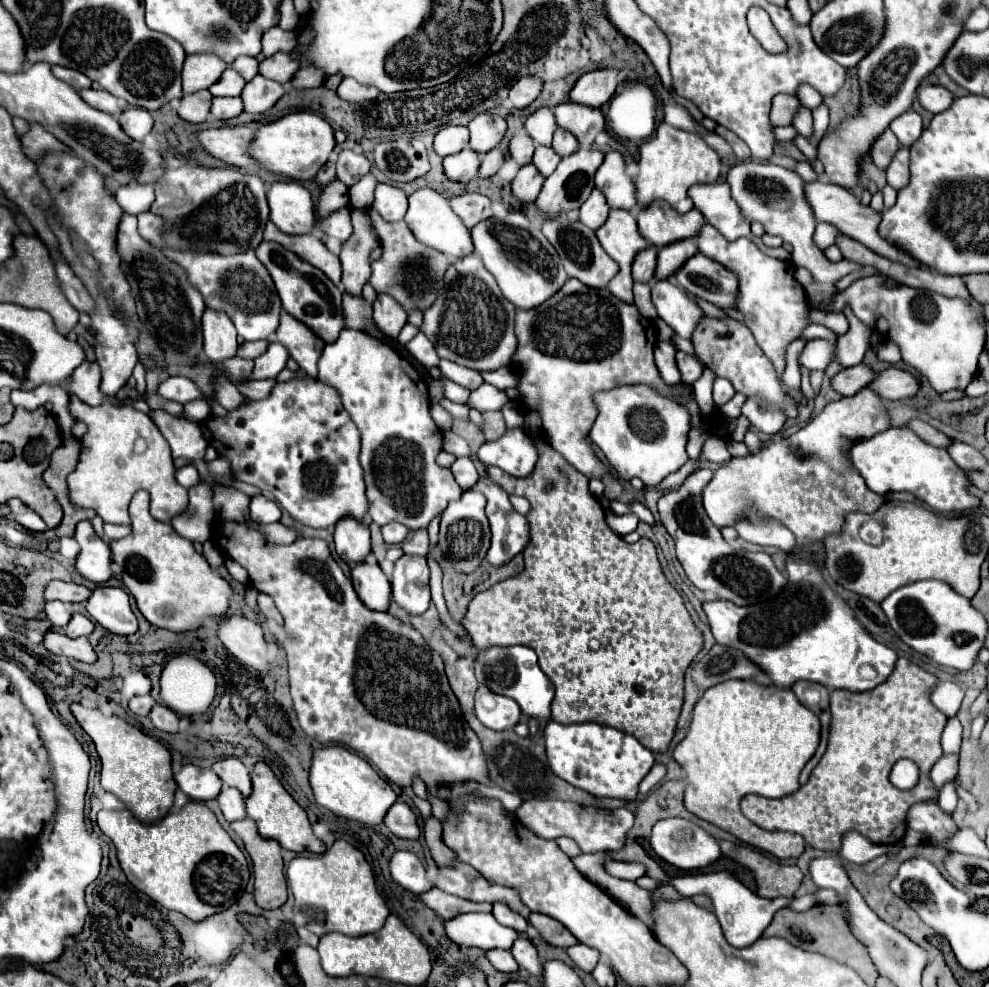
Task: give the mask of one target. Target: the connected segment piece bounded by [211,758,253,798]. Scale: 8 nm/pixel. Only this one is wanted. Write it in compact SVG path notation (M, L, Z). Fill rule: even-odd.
M223 758L211 766L215 774L227 784L237 788L245 798L251 794L251 776L239 758Z

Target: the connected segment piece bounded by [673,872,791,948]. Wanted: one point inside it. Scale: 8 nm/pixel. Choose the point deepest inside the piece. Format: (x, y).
(743, 915)

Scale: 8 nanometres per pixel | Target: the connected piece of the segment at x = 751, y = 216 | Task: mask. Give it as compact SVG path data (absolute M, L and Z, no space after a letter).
M739 162L727 172L725 180L731 186L731 194L743 210L743 216L749 222L761 222L767 234L781 236L785 242L789 242L793 246L793 264L803 264L813 274L813 284L805 288L809 302L827 302L835 294L835 282L841 276L853 270L861 270L861 266L857 266L855 262L829 262L825 254L815 246L815 216L809 202L805 200L805 180L795 170L787 170L777 164Z

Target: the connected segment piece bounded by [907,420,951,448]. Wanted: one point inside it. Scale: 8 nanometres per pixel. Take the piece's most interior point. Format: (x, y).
(926, 432)

